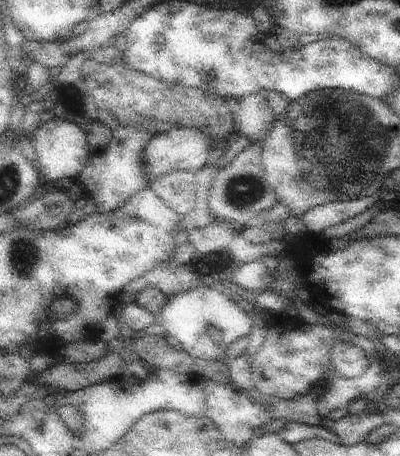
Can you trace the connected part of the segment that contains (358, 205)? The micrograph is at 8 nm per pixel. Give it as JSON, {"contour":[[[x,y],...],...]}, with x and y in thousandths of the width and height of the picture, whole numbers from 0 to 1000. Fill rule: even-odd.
{"contour":[[[935,421],[918,434],[893,434],[893,439],[878,439],[878,443],[833,441],[798,450],[770,461],[755,485],[770,500],[773,513],[790,522],[803,520],[803,504],[813,504],[818,496],[853,491],[853,487],[893,474],[898,465],[928,456],[948,434],[953,434],[953,421]]]}

